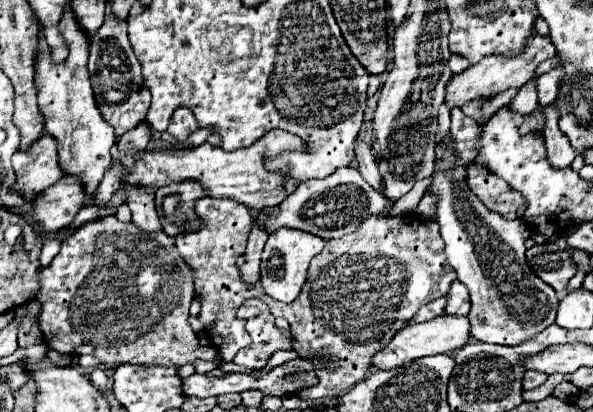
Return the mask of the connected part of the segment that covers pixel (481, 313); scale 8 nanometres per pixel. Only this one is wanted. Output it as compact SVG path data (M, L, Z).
M451 133L443 137L441 143L435 147L435 169L431 173L431 185L427 187L427 193L437 195L435 203L435 215L439 223L441 237L445 241L445 255L447 263L457 271L457 279L465 283L471 295L471 335L483 343L497 343L497 345L519 345L545 327L549 327L555 321L559 297L557 293L547 285L541 283L531 271L525 261L525 239L531 235L531 229L517 221L509 221L503 215L497 215L495 211L489 211L481 199L467 187L467 167L463 165L461 157L455 151L455 143L451 139Z

